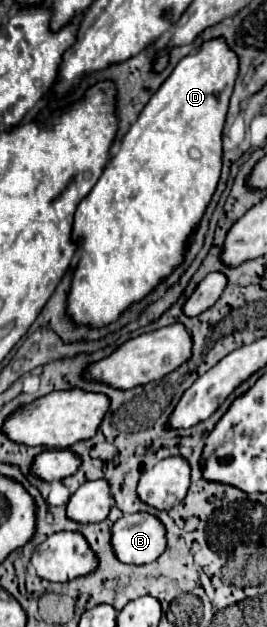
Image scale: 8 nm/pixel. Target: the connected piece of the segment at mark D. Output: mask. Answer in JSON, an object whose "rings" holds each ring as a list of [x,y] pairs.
{"rings":[[[214,37],[210,41],[204,41],[198,51],[194,55],[186,55],[178,61],[178,65],[174,67],[174,71],[170,73],[170,77],[160,85],[160,89],[152,95],[152,99],[148,101],[148,105],[142,109],[140,117],[136,119],[136,123],[130,127],[130,131],[124,135],[118,153],[114,153],[114,157],[110,159],[108,167],[104,169],[102,177],[98,179],[98,183],[94,185],[94,189],[80,201],[76,215],[74,215],[74,239],[80,241],[80,263],[74,271],[74,279],[72,279],[72,287],[68,293],[68,315],[80,323],[80,325],[92,325],[92,327],[102,327],[108,325],[112,321],[118,319],[118,315],[134,301],[140,301],[142,297],[146,297],[166,275],[170,275],[184,257],[184,245],[186,245],[186,237],[190,235],[192,229],[198,227],[214,191],[220,179],[220,167],[222,167],[222,129],[224,129],[224,119],[226,119],[226,111],[228,111],[228,101],[234,89],[234,81],[238,77],[238,55],[230,49],[230,45],[226,45],[226,41],[222,41],[222,37]]]}

